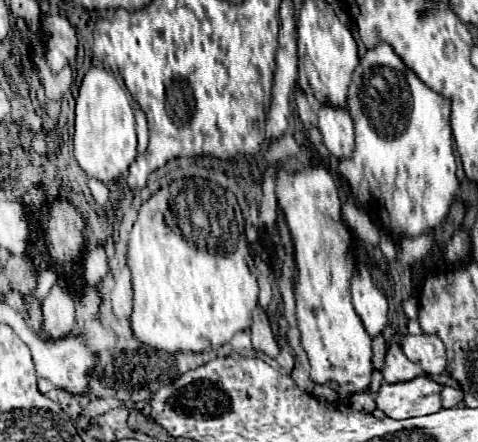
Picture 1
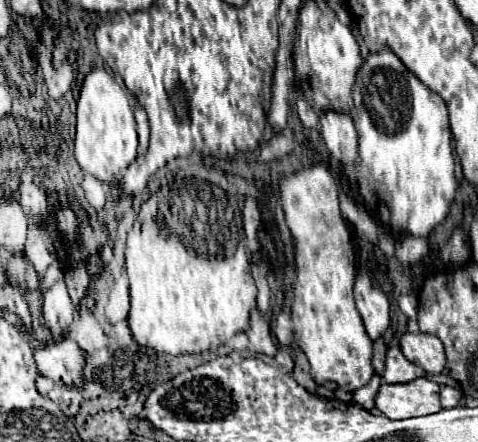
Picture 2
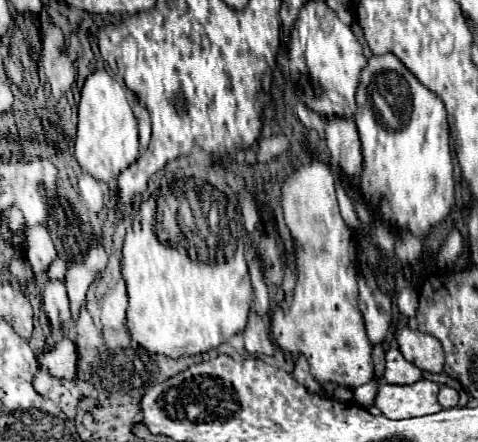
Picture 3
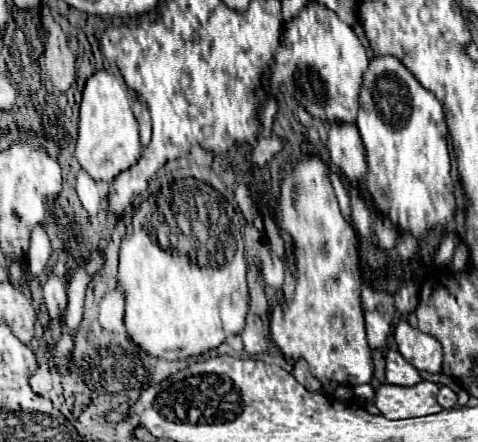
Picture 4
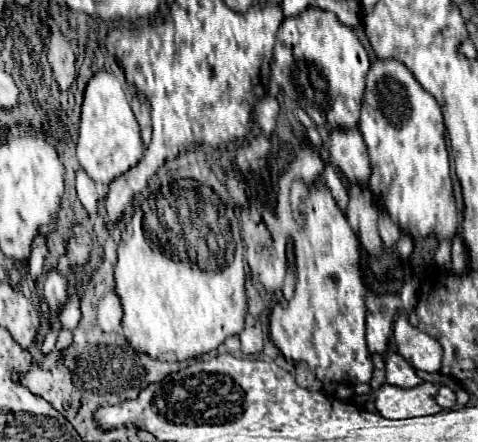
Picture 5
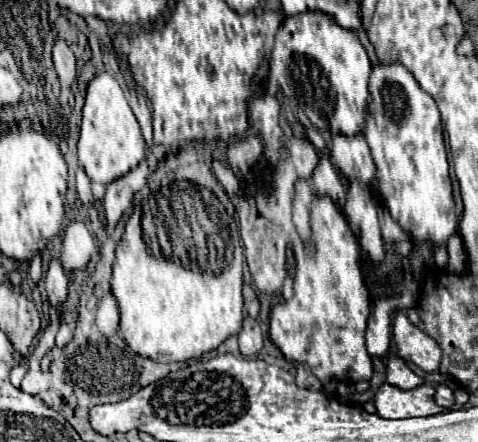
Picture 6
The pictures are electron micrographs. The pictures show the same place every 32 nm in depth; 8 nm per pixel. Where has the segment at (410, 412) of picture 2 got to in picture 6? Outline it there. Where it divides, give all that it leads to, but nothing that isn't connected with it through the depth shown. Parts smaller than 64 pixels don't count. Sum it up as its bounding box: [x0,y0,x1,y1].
[374,384,442,418]

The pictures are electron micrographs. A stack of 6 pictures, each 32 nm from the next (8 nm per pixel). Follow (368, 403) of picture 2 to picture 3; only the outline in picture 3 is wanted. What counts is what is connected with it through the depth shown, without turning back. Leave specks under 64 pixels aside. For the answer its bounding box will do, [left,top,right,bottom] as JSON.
[354,380,378,408]

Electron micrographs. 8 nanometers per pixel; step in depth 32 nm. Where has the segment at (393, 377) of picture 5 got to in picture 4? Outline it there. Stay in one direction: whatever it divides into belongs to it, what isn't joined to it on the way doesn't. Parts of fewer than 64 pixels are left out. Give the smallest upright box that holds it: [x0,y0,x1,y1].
[386,350,420,386]

